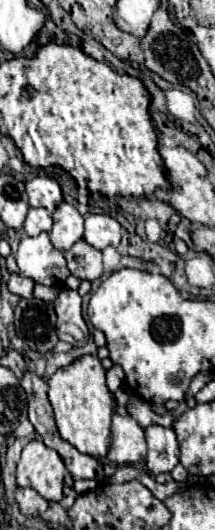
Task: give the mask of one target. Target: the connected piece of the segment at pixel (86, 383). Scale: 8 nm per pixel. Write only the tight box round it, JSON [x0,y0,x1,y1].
[48,355,114,459]

